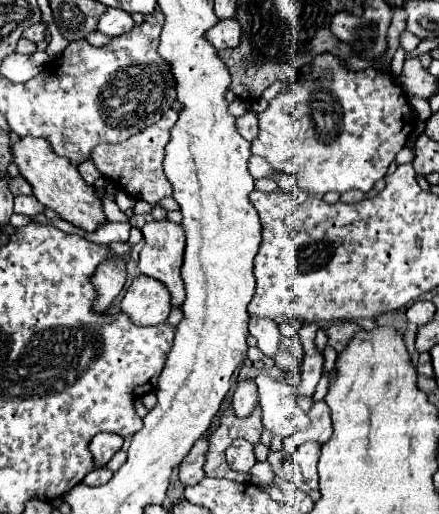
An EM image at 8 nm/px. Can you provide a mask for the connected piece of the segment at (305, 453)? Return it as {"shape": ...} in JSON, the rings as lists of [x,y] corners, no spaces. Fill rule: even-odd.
{"shape":[[[303,443],[295,453],[293,459],[301,469],[305,485],[309,489],[317,489],[317,461],[321,455],[321,445],[319,443]]]}

